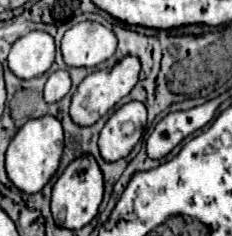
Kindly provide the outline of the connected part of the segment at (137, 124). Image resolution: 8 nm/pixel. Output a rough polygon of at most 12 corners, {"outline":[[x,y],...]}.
{"outline":[[122,105],[100,131],[104,161],[126,157],[140,141],[146,107]]}

